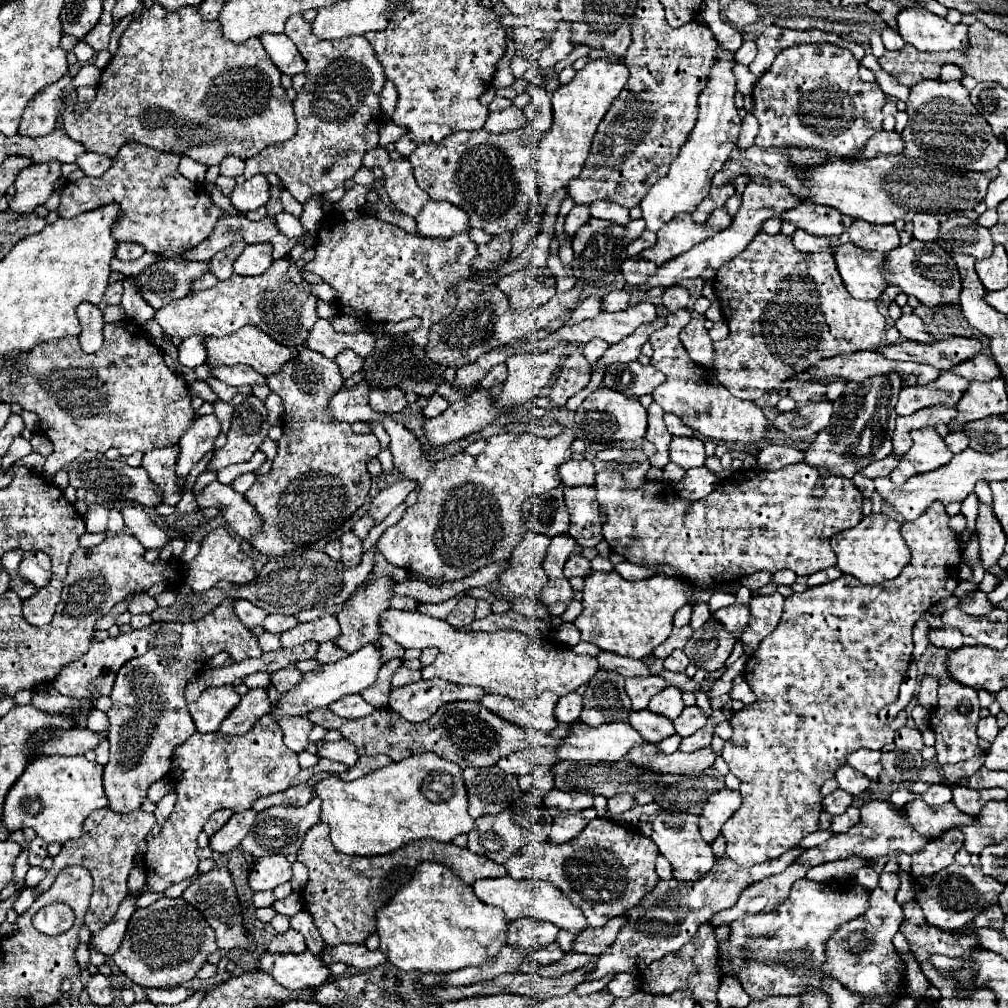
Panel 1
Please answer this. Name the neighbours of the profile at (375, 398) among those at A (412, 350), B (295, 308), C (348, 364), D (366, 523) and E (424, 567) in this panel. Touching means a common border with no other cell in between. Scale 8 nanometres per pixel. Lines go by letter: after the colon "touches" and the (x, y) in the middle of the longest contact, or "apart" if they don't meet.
A: touches (388, 389)
B: apart
C: apart
D: apart
E: touches (375, 410)

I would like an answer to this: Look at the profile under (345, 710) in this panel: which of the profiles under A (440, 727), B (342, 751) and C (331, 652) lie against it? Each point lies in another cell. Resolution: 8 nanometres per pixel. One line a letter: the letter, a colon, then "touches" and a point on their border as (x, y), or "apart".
A: touches (347, 718)
B: apart
C: apart

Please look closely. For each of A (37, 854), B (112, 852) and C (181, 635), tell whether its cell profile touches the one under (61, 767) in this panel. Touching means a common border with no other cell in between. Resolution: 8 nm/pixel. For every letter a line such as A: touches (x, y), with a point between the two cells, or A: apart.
A: touches (43, 839)
B: touches (82, 825)
C: touches (103, 787)

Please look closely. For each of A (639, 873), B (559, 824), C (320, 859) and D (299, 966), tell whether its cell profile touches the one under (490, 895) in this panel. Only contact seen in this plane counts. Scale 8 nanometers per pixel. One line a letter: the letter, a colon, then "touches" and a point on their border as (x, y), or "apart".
A: touches (558, 890)
B: apart
C: touches (488, 877)
D: apart

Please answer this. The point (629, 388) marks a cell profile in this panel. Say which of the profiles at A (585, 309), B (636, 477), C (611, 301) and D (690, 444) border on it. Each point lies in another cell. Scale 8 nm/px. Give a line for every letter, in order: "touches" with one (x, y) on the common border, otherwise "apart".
A: apart
B: apart
C: apart
D: apart

